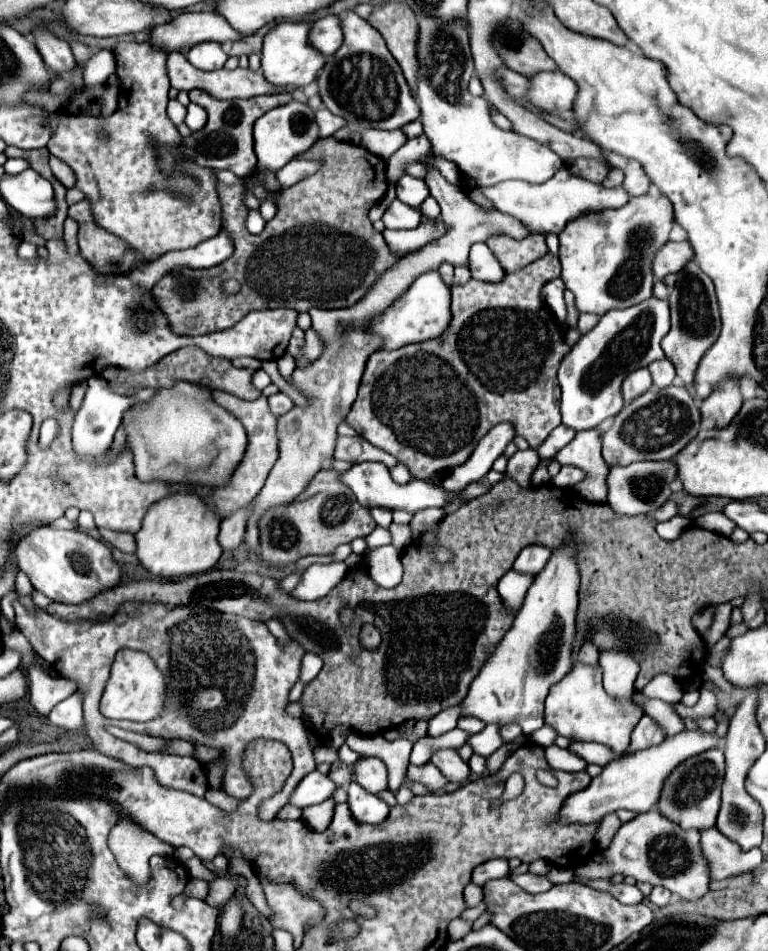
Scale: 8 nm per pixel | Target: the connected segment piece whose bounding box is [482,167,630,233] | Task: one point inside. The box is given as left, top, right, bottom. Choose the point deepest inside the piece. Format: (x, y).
(546, 208)

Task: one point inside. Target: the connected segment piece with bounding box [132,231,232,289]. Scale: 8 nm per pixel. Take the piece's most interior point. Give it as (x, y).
(214, 251)

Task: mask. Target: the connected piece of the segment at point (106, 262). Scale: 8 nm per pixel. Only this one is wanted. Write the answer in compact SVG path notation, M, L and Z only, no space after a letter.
M80 201L74 207L72 217L78 221L78 245L86 261L92 261L98 271L122 273L132 269L136 253L132 253L122 239L98 226L90 209L90 201Z

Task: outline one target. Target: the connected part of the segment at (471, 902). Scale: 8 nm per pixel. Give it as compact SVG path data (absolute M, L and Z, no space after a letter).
M468 883L464 889L464 901L468 907L476 907L482 901L482 887Z

